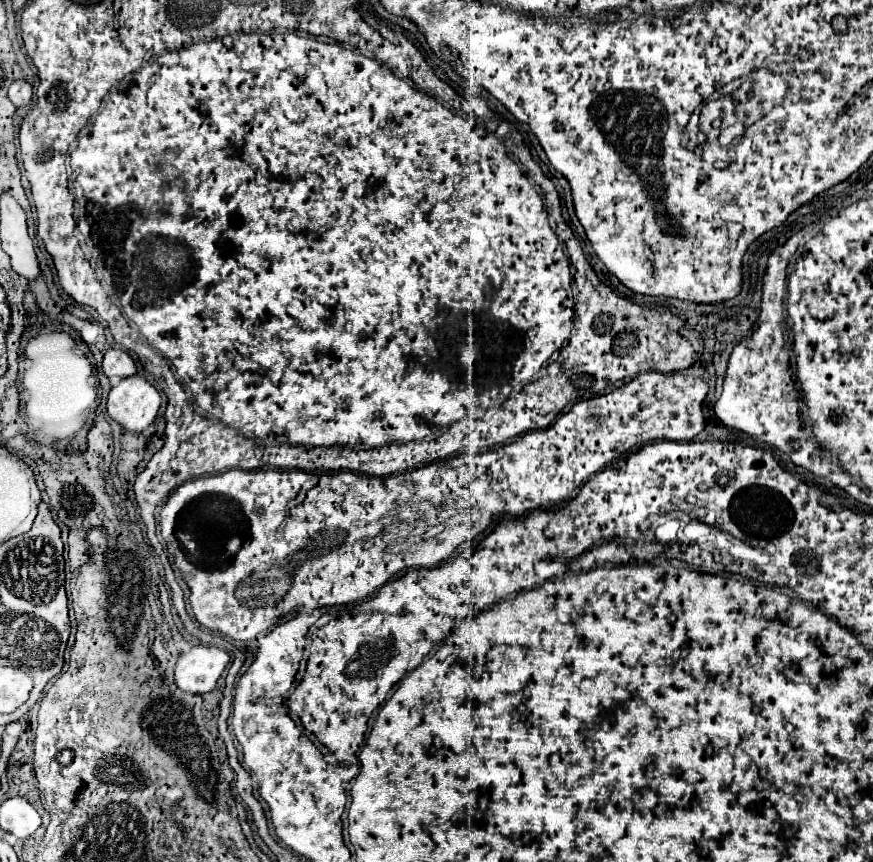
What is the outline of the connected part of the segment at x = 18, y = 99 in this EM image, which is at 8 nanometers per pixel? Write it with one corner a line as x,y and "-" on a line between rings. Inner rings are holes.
12,82
8,90
8,98
14,106
24,106
32,98
32,86
28,82

